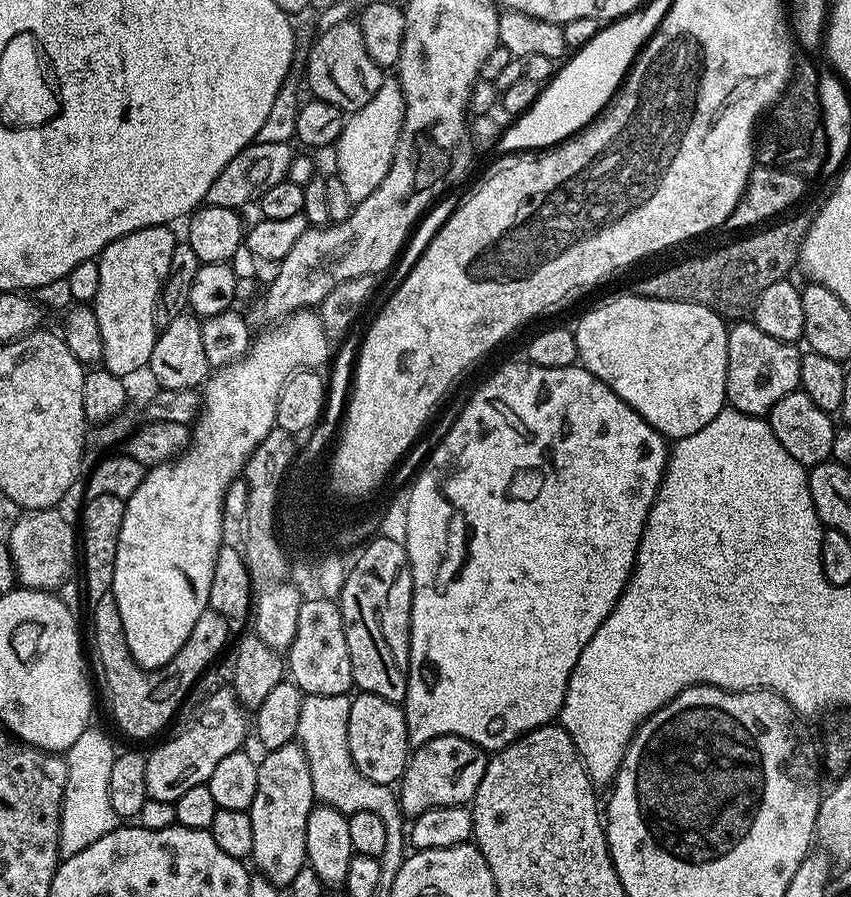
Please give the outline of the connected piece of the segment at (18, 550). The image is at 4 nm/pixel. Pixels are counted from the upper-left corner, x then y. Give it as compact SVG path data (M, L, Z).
M40 508L36 512L20 514L8 532L6 543L16 571L16 579L25 588L38 588L41 590L59 589L59 584L72 572L72 567L78 564L78 532L66 517L56 508Z

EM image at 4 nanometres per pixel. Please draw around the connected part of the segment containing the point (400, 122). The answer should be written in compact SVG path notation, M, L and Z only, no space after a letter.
M385 78L382 86L378 86L374 98L366 102L357 112L351 113L344 121L344 129L334 145L336 152L335 175L346 186L346 194L350 194L353 205L361 204L386 178L392 165L396 143L404 125L404 95L400 81Z

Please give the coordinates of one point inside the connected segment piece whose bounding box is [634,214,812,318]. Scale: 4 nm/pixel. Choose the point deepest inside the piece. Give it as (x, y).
(729, 280)

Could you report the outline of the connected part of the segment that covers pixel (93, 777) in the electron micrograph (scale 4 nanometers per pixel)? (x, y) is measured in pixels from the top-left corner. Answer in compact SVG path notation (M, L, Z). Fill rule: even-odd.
M90 726L79 736L78 742L70 746L66 753L68 762L68 781L64 791L64 801L60 807L60 837L58 846L60 847L60 859L74 858L74 854L86 850L90 842L98 842L106 834L110 834L118 826L118 817L114 814L114 806L110 806L110 769L114 767L114 762L118 755L118 748L112 745L112 740L96 726Z

